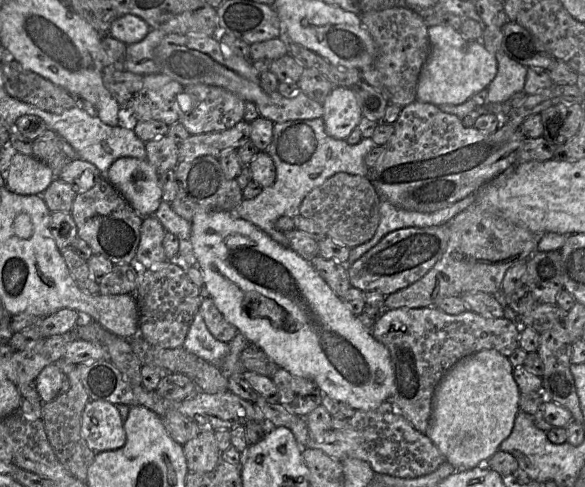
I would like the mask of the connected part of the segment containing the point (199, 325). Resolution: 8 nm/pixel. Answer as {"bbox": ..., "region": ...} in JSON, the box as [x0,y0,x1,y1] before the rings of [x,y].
{"bbox":[182,311,229,366],"region":[[[199,311],[193,318],[182,348],[215,366],[229,352],[229,344],[213,337]]]}

